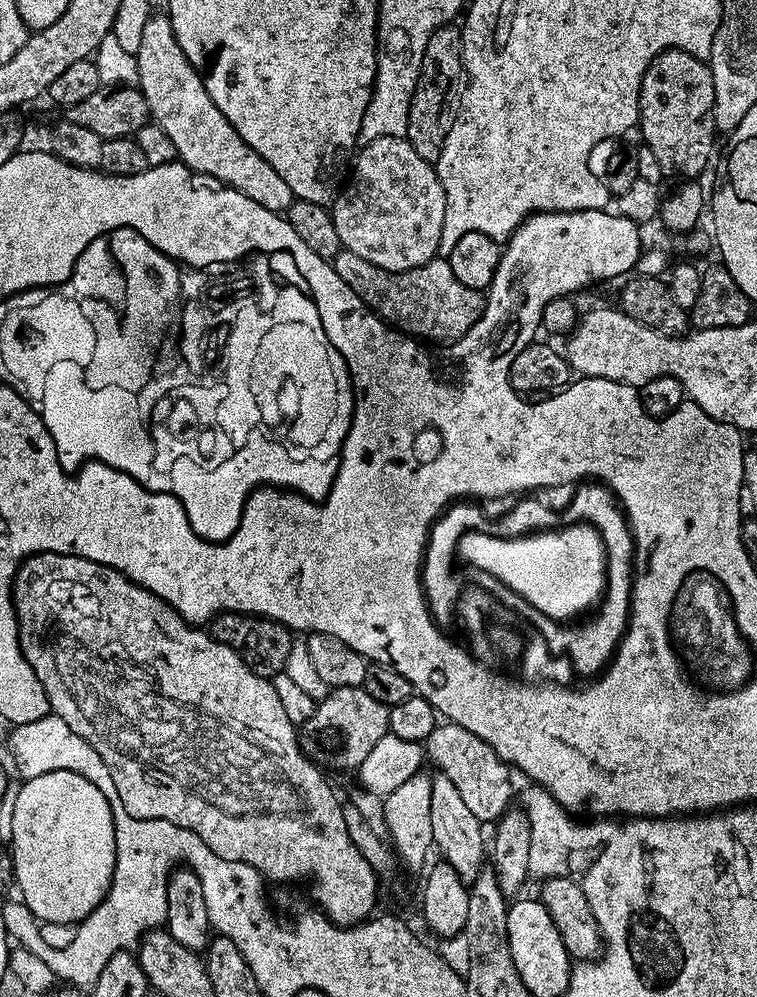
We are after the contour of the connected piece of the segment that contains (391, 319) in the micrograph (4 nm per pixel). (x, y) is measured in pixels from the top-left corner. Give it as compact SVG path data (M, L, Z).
M341 250L334 259L336 272L356 292L360 293L364 303L373 309L377 316L383 318L387 323L395 326L401 332L407 332L409 336L425 338L429 336L432 340L459 341L460 337L473 328L476 319L484 312L485 297L481 289L471 288L466 282L460 282L454 270L448 264L447 259L435 258L426 261L424 265L417 268L406 269L404 272L387 272L366 258L347 250Z

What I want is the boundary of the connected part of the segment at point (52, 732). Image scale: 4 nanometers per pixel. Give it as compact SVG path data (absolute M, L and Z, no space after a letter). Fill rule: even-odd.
M50 712L34 722L15 725L11 731L10 752L21 779L32 780L54 770L68 769L82 774L99 788L107 787L105 763L98 758L98 752L84 738L74 734L55 713Z

